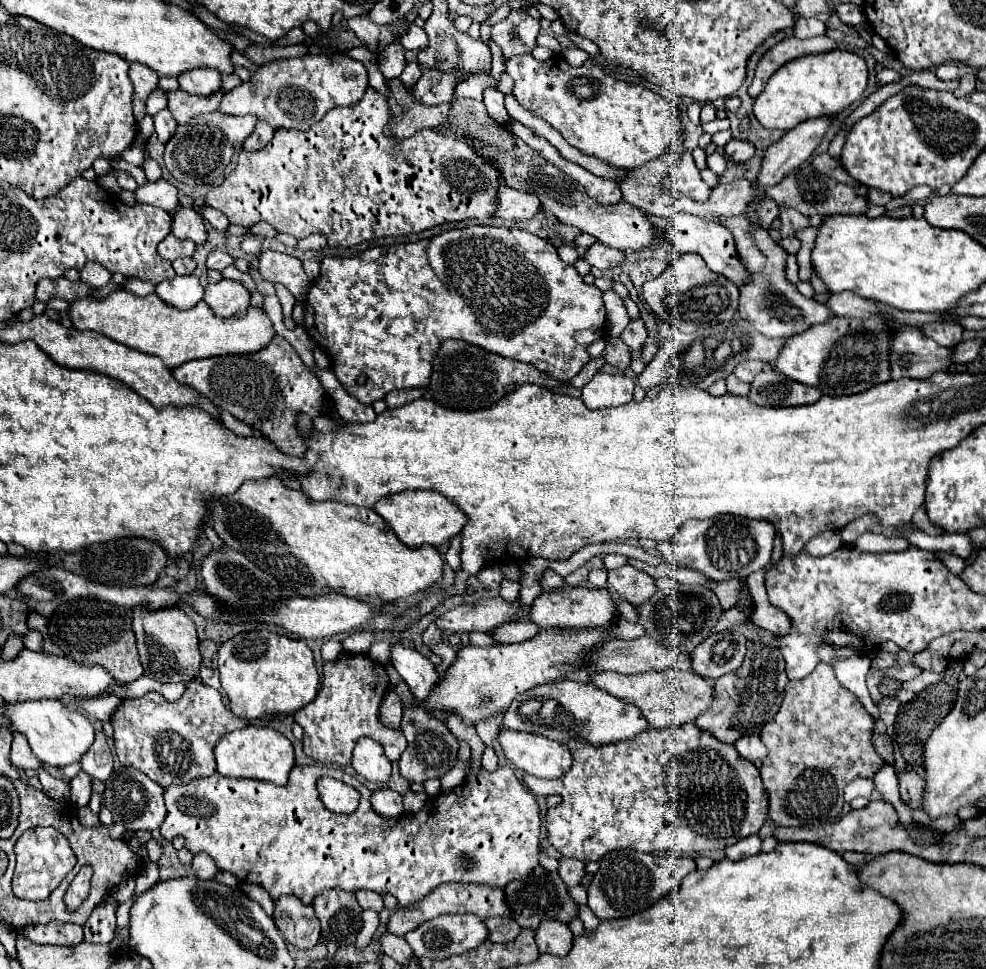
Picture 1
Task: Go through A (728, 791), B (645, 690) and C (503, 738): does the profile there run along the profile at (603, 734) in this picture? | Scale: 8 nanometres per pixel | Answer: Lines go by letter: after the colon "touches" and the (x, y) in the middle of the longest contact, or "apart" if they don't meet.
A: touches (605, 743)
B: touches (622, 700)
C: touches (534, 732)

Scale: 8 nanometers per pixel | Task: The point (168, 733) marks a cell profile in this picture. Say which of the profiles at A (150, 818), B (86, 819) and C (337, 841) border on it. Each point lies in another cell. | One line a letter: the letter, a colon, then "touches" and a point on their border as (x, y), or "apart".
A: touches (144, 774)
B: apart
C: touches (190, 780)

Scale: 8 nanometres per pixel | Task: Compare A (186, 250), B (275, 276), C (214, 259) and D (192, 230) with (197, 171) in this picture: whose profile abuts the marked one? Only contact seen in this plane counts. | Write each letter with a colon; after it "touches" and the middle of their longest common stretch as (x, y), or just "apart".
A: apart
B: apart
C: apart
D: apart

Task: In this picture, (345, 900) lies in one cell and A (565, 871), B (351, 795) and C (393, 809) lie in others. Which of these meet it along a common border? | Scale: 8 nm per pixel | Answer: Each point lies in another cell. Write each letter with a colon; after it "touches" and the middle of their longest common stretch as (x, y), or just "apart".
A: apart
B: apart
C: apart

